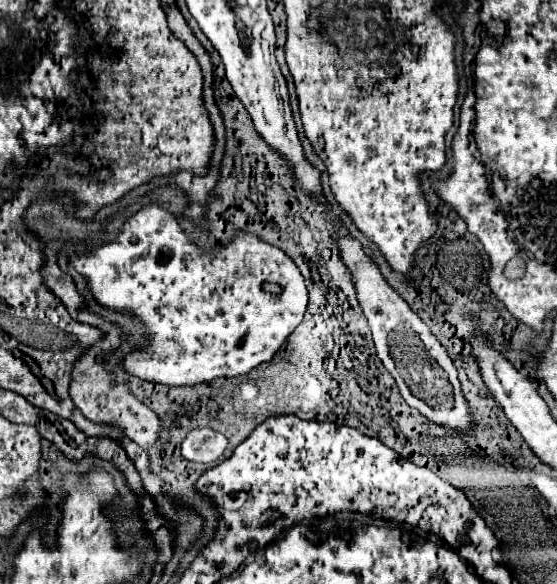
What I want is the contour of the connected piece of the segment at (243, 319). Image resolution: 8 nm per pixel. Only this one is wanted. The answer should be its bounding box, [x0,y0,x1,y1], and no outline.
[73,208,307,386]

